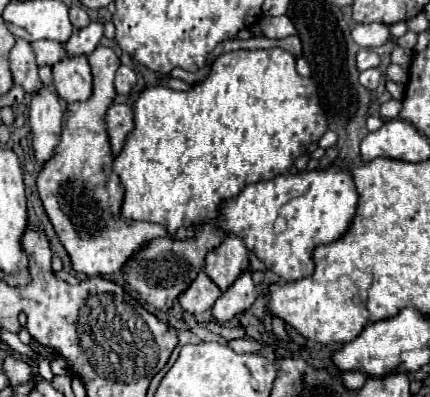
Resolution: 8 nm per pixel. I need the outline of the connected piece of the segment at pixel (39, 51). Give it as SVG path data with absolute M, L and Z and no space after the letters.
M38 40L32 42L32 48L36 52L36 62L38 66L54 66L56 62L60 62L66 56L64 44L62 42L52 42L52 40Z

